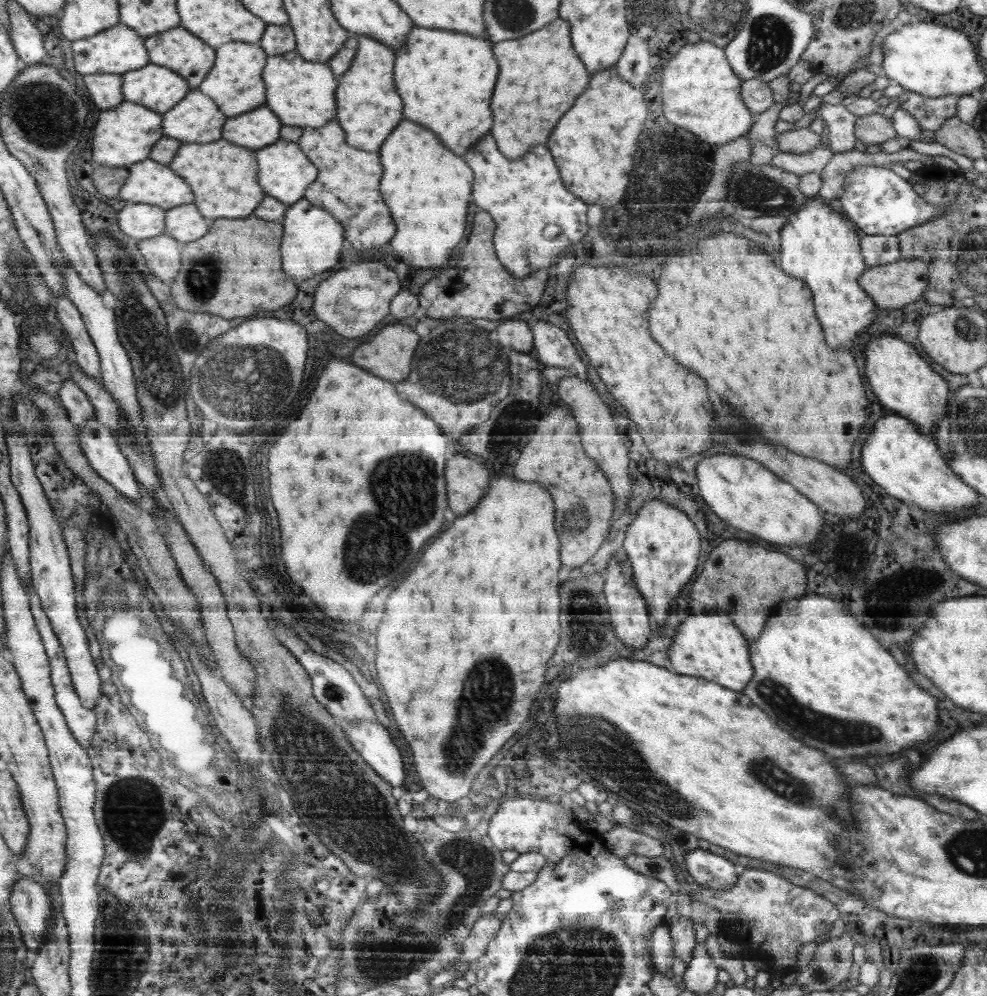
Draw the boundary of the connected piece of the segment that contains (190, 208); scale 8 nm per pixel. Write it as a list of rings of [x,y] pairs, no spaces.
[[[195,202],[170,209],[167,214],[166,234],[176,237],[182,244],[204,238],[212,228]]]

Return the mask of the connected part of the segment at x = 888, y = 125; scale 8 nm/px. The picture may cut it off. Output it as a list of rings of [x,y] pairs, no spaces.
[[[875,112],[866,116],[856,117],[855,137],[865,144],[882,144],[890,138],[896,138],[897,132],[893,119],[884,117],[883,112]]]

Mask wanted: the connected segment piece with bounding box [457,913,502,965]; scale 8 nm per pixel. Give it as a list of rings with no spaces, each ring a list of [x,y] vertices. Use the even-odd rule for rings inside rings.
[[[484,914],[471,928],[470,934],[461,944],[461,955],[457,962],[466,962],[468,965],[475,965],[478,959],[485,955],[489,942],[494,938],[500,928],[502,920],[497,914]]]

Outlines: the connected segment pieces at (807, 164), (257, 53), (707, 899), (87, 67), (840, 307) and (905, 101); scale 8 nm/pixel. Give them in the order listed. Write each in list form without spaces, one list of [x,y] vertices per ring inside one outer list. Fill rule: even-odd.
[[[825,141],[825,144],[820,144],[818,148],[815,148],[808,154],[796,154],[792,156],[789,152],[780,151],[772,157],[769,164],[802,176],[809,172],[820,172],[828,164],[833,154],[833,150]]]
[[[232,41],[230,44],[219,48],[216,66],[212,69],[201,89],[212,96],[229,117],[243,115],[266,104],[267,85],[263,81],[263,70],[267,64],[267,54],[259,41],[246,43]]]
[[[743,870],[736,885],[730,889],[718,890],[698,884],[696,886],[696,891],[690,894],[692,902],[700,900],[717,908],[724,918],[722,931],[725,935],[728,935],[728,926],[732,926],[734,932],[734,918],[742,926],[746,926],[748,934],[738,936],[744,938],[746,944],[750,944],[750,950],[744,951],[744,958],[766,961],[770,964],[769,973],[772,976],[784,974],[786,970],[794,968],[800,948],[798,944],[818,940],[825,932],[828,933],[832,922],[840,916],[840,912],[834,908],[834,902],[828,902],[812,890],[800,888],[766,870]]]
[[[120,23],[114,28],[102,31],[96,36],[89,36],[74,42],[72,51],[76,58],[76,68],[82,74],[114,73],[125,75],[127,72],[140,70],[152,63],[151,50],[147,47],[147,38],[135,28]]]
[[[813,198],[807,199],[798,212],[788,217],[779,233],[780,268],[812,288],[816,312],[820,312],[820,324],[824,324],[824,332],[828,332],[828,344],[840,348],[854,342],[856,336],[866,332],[876,320],[876,306],[859,285],[867,264],[860,254],[860,236],[854,228],[854,221],[837,206]]]
[[[906,90],[897,97],[899,108],[909,112],[924,130],[938,130],[943,122],[955,116],[959,97],[946,95],[938,98],[927,96]]]

